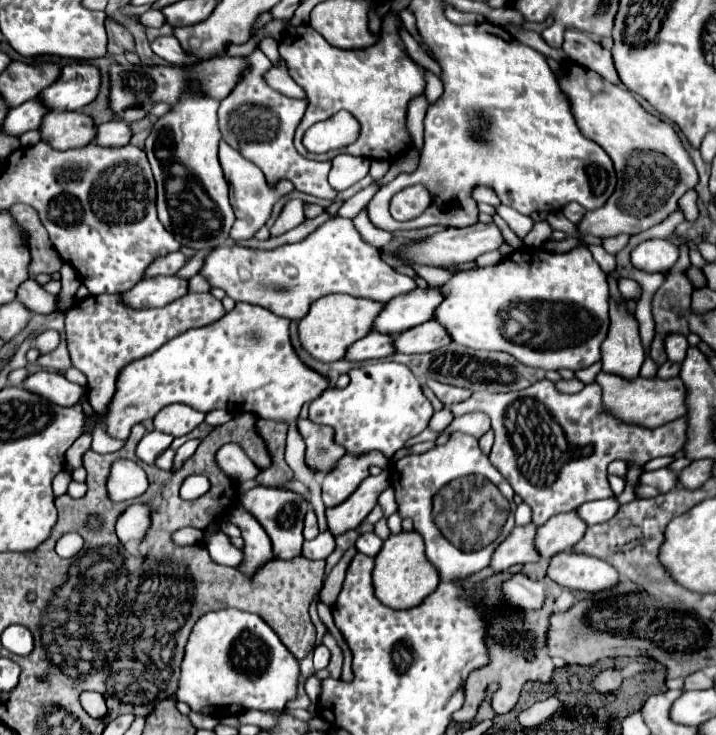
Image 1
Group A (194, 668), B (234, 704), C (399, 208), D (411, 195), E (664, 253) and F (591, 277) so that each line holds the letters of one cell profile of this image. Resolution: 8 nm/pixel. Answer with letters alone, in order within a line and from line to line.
A B
C D
E
F

